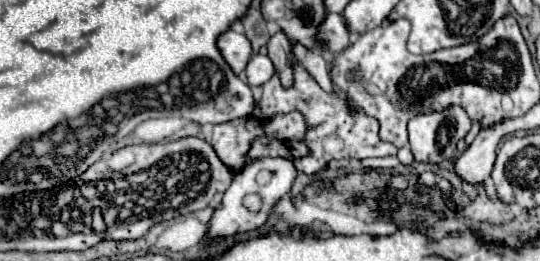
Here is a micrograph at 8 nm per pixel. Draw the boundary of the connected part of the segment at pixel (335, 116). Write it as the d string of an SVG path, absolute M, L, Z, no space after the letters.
M292 58L294 68L294 84L282 86L278 72L262 86L262 98L254 110L254 116L266 118L276 114L288 114L298 110L306 120L306 136L304 144L308 154L304 158L296 158L294 166L298 172L316 174L334 158L348 158L348 160L364 160L364 158L380 158L380 156L396 156L396 146L384 142L380 138L380 122L358 108L352 108L350 98L340 92L332 90L326 92L318 86L314 76L296 60Z

